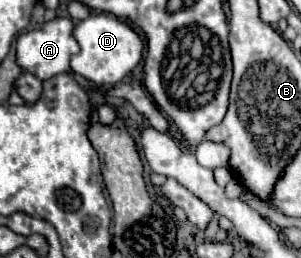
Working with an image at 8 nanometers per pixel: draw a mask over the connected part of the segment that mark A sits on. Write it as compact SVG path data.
M54 18L54 20L48 20L44 22L44 28L40 30L32 30L32 32L24 32L18 36L18 42L16 42L16 58L18 58L18 64L36 74L40 80L48 80L56 74L62 74L62 72L72 72L70 68L70 56L76 54L80 50L76 38L74 38L74 22L72 18Z

